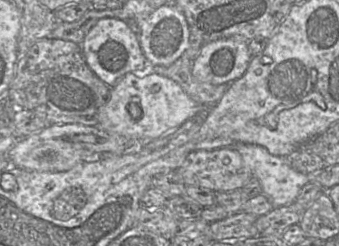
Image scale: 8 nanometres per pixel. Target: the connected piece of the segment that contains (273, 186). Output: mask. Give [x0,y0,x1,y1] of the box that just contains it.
[226,143,314,208]

